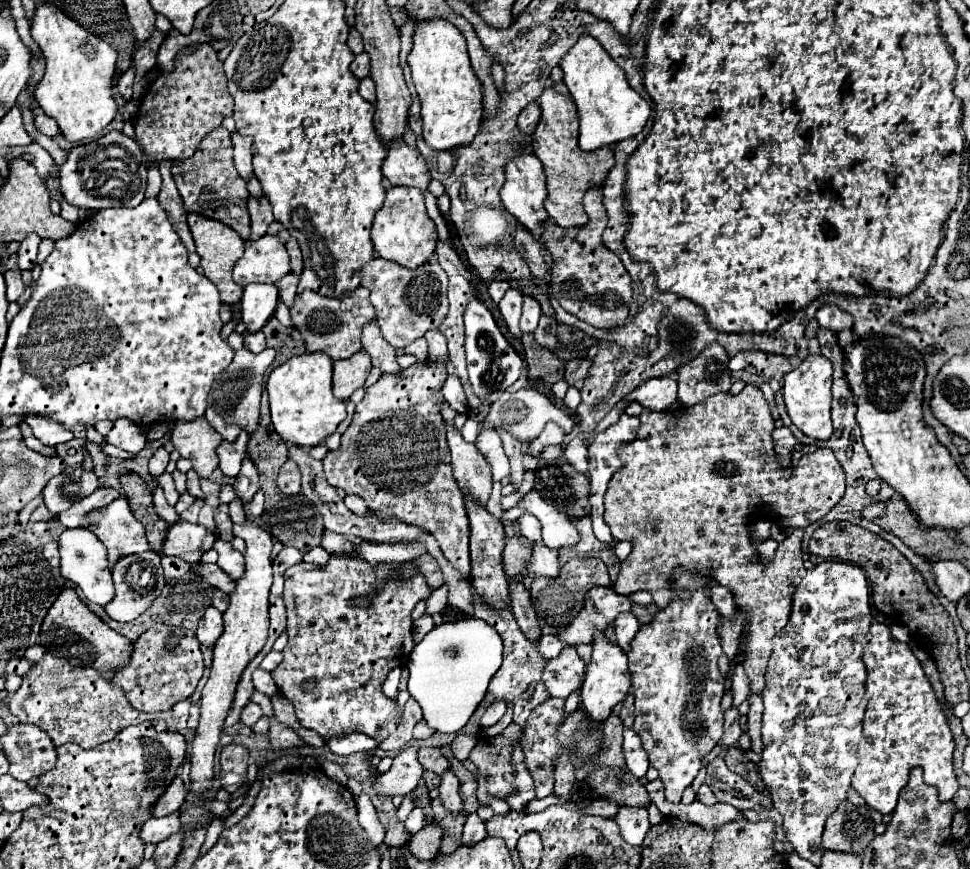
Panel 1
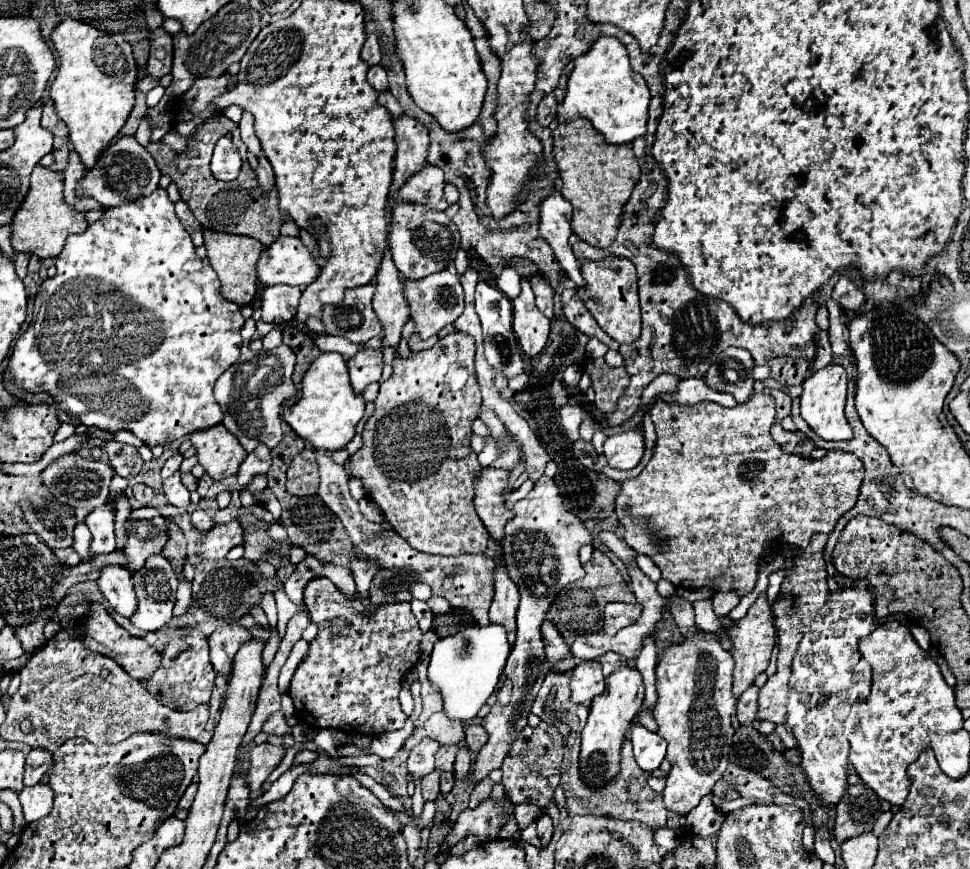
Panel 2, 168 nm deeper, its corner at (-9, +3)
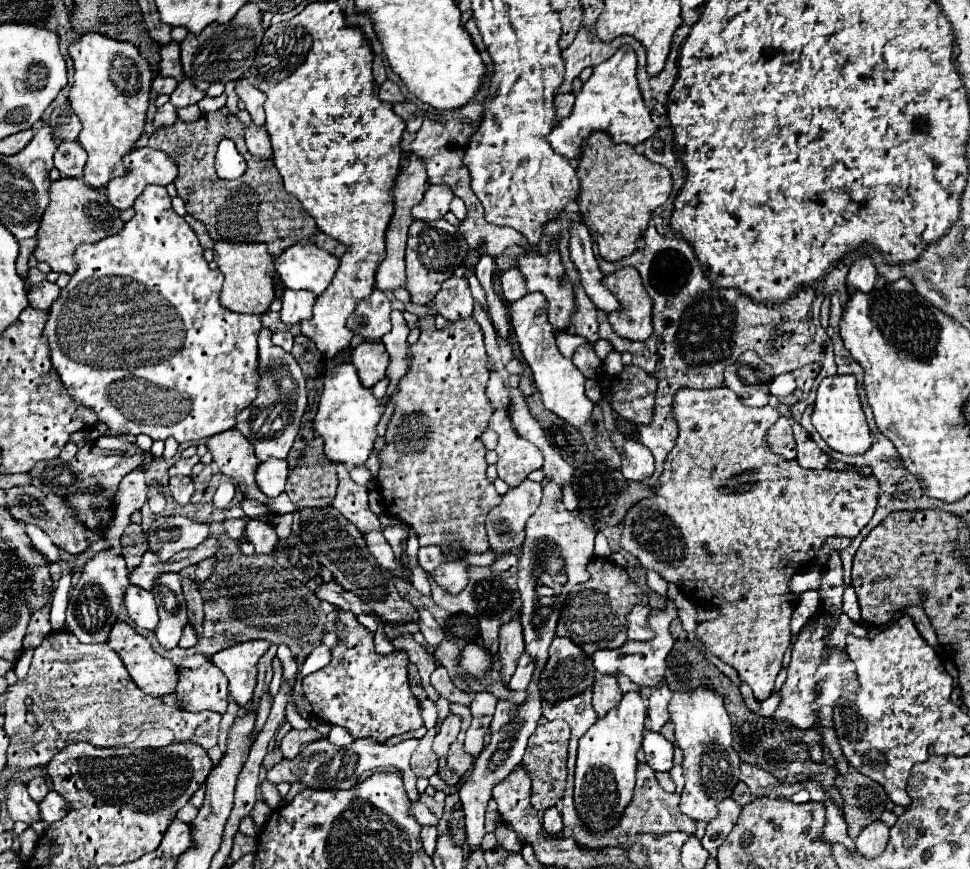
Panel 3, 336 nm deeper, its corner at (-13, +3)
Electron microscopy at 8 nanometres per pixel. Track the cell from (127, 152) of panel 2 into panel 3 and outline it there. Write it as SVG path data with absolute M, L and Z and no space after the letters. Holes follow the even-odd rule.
M152 148L132 150L124 158L124 164L130 168L130 172L126 176L114 178L106 186L106 196L110 204L118 210L132 208L134 200L142 194L146 186L168 186L178 174L178 166L174 164L174 160L170 160L166 152Z

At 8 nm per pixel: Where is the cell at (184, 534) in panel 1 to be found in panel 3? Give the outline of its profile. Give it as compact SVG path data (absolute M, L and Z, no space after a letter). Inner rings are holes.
M248 520L244 538L254 544L256 552L260 554L274 554L274 548L278 544L278 536L270 524L264 520Z

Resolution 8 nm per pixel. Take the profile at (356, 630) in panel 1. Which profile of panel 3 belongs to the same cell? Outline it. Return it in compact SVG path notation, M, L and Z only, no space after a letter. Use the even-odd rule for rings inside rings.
M340 612L338 636L340 644L332 648L330 664L306 676L302 682L304 694L312 704L312 716L346 728L354 740L372 738L374 742L386 742L392 736L422 728L420 702L408 686L408 656L400 650L390 656L378 654L374 650L372 634L352 612Z

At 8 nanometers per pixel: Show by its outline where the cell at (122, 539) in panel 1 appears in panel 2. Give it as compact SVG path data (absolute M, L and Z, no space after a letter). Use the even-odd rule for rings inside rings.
M144 506L130 514L136 514L136 518L130 520L126 528L126 546L120 552L126 556L128 568L134 572L144 566L144 560L150 554L158 554L162 550L168 534L164 516L156 508Z

